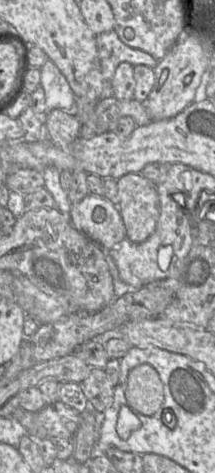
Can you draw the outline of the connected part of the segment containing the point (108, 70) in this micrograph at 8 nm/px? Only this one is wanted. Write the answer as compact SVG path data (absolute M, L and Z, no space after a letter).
M115 30L97 34L96 46L101 72L106 83L112 80L115 70L121 62L127 62L132 66L146 65L155 68L159 61L142 50L125 45Z

